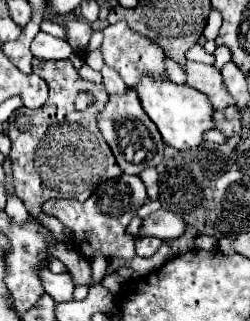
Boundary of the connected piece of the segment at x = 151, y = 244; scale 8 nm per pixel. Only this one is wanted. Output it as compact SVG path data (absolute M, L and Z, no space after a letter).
M137 237L135 241L135 247L137 247L137 255L141 257L151 257L161 245L161 239L155 239L155 237Z

